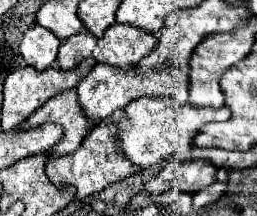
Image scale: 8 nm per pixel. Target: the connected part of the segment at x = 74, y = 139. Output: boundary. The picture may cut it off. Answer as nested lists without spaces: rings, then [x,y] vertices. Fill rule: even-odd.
[[[74,89],[62,91],[50,101],[46,101],[20,125],[20,129],[32,129],[42,123],[58,123],[64,127],[64,137],[52,149],[52,155],[74,153],[86,137],[86,131],[90,131],[96,125],[82,113],[82,109],[78,109],[78,93],[74,93]]]

